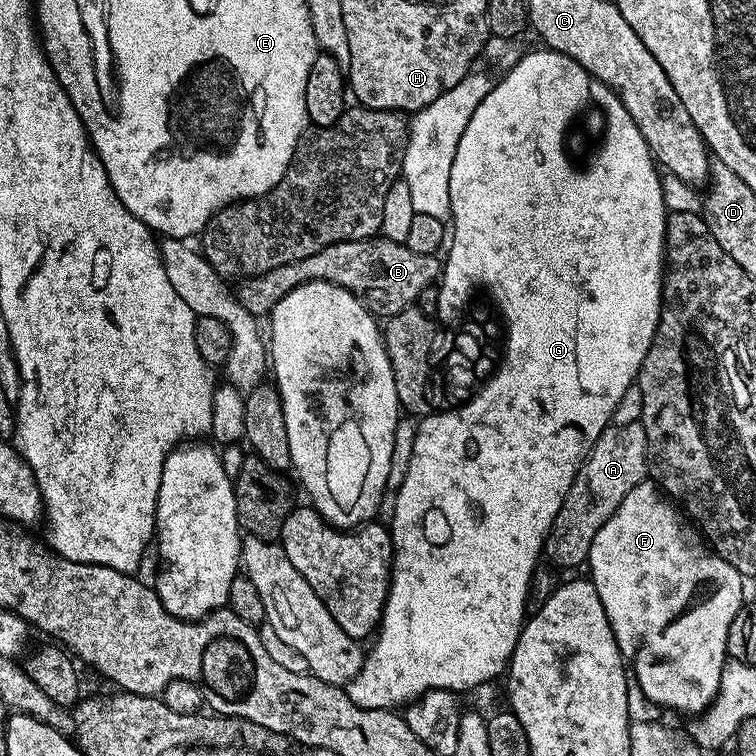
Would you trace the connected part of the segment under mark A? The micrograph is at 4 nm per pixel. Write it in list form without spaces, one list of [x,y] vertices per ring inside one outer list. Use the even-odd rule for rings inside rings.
[[[611,423],[594,442],[592,452],[576,473],[570,494],[562,502],[562,510],[551,520],[552,528],[544,537],[543,555],[547,563],[560,568],[576,568],[588,559],[594,534],[602,530],[606,518],[618,510],[618,502],[648,476],[648,443],[646,430],[635,424]],[[557,564],[557,565],[556,565]],[[560,567],[560,568],[559,568]]]

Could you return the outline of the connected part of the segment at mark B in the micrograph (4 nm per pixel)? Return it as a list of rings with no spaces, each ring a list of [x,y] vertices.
[[[383,238],[371,240],[347,240],[324,248],[310,258],[297,264],[278,266],[261,276],[249,276],[239,285],[238,297],[242,306],[258,318],[264,318],[272,307],[290,290],[294,290],[305,280],[329,280],[331,284],[342,286],[360,297],[369,309],[385,308],[385,313],[395,314],[402,308],[415,305],[420,290],[437,283],[442,276],[442,260],[439,255],[423,256],[414,254],[404,244],[390,242]]]

